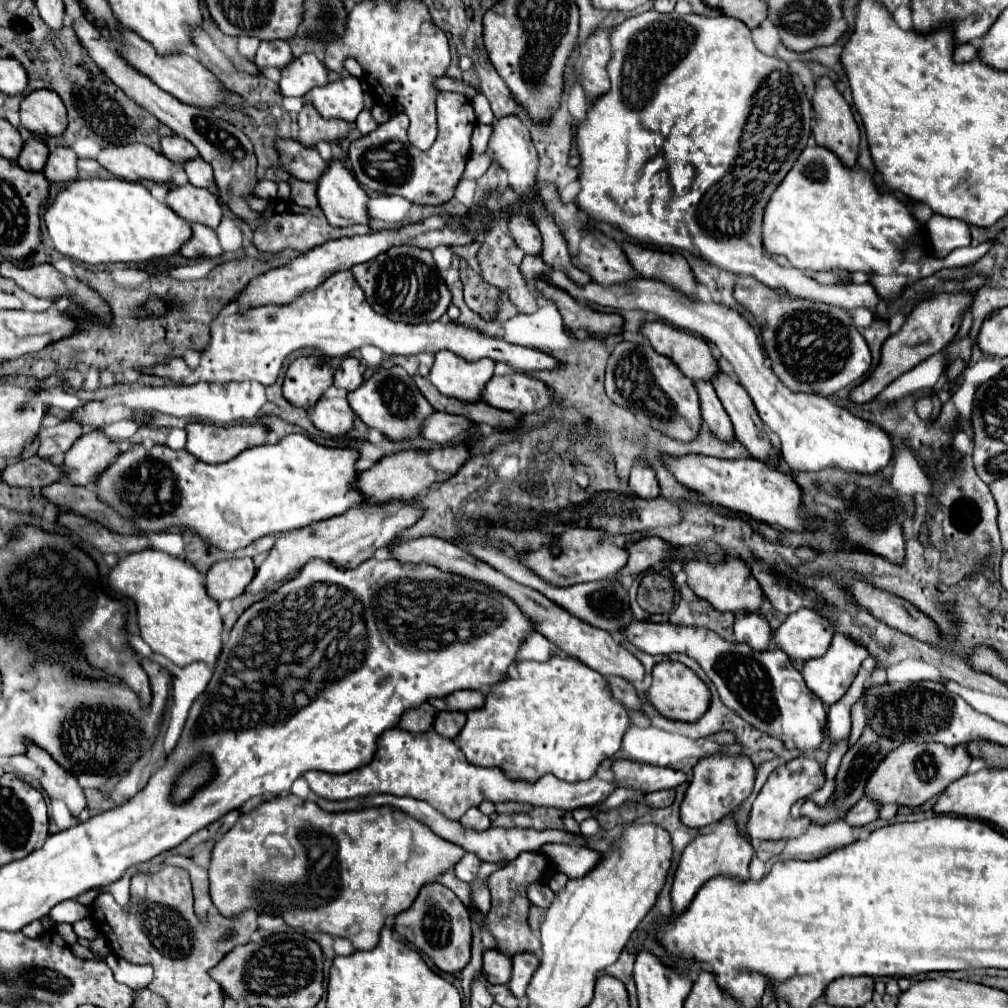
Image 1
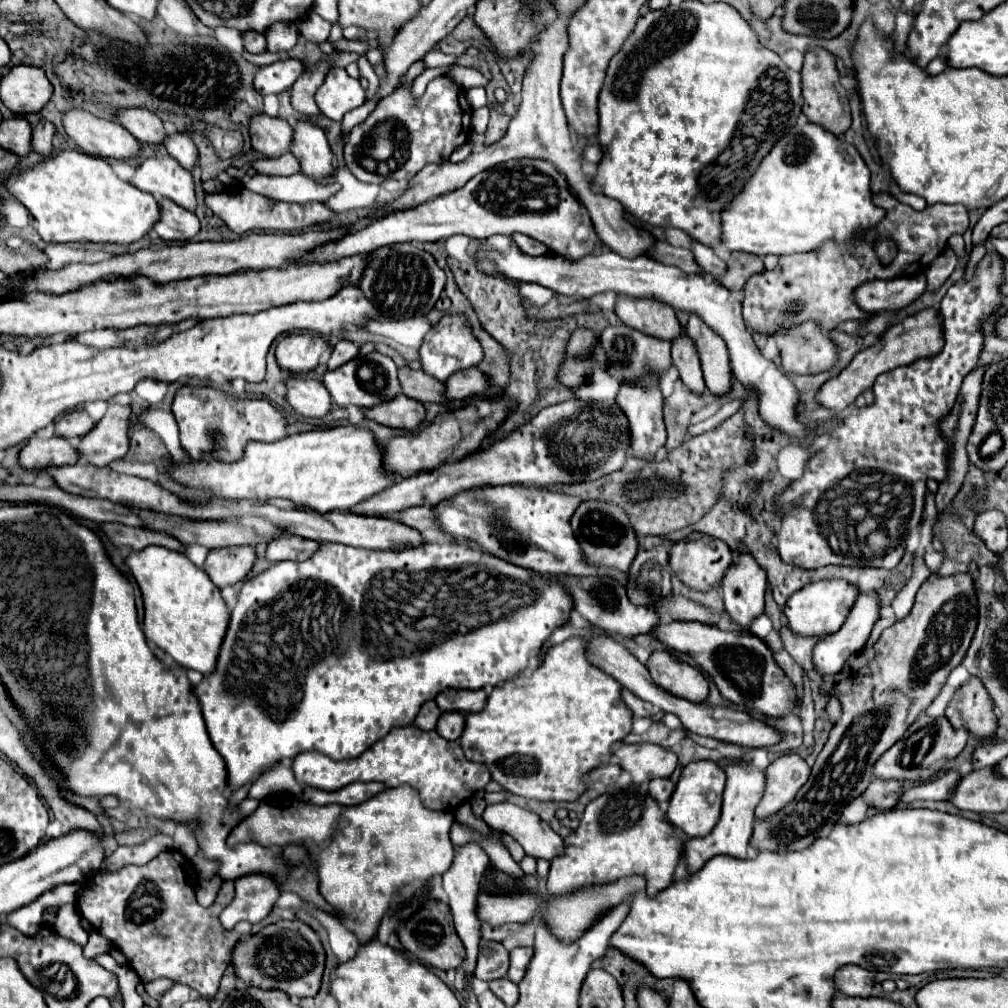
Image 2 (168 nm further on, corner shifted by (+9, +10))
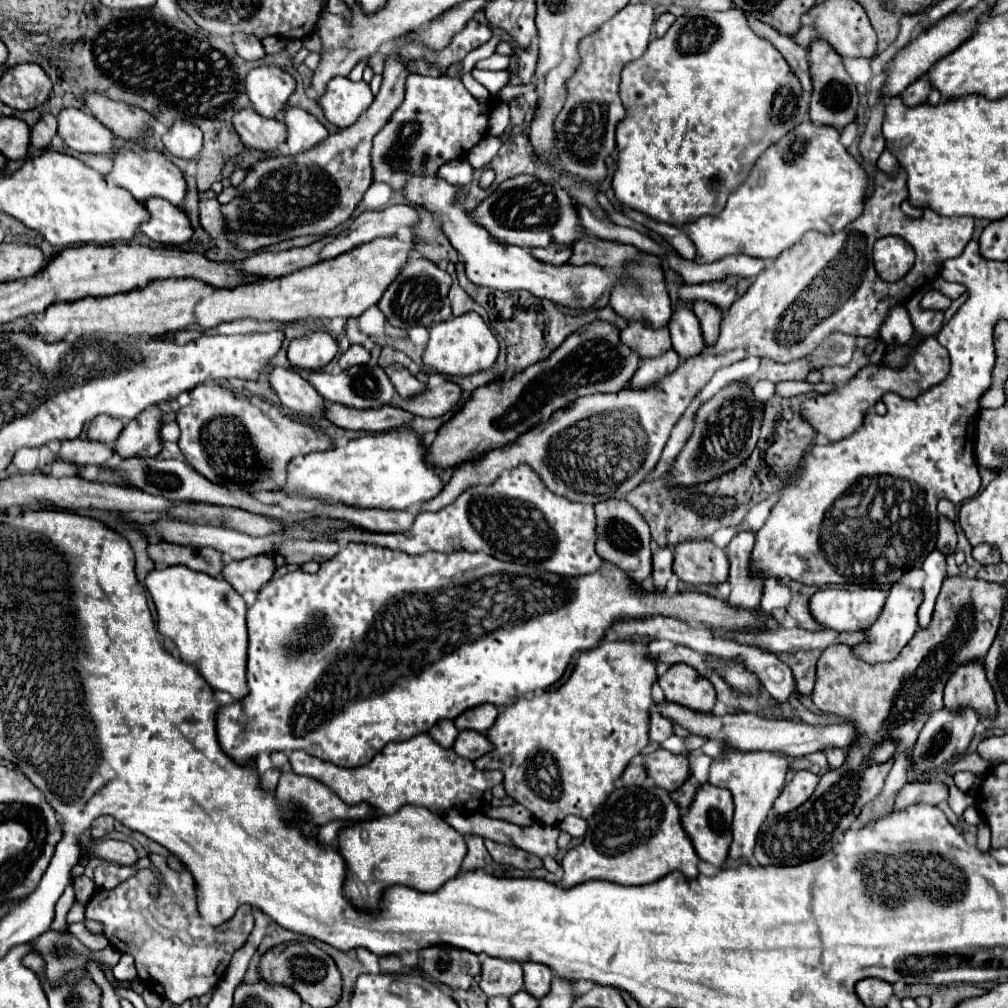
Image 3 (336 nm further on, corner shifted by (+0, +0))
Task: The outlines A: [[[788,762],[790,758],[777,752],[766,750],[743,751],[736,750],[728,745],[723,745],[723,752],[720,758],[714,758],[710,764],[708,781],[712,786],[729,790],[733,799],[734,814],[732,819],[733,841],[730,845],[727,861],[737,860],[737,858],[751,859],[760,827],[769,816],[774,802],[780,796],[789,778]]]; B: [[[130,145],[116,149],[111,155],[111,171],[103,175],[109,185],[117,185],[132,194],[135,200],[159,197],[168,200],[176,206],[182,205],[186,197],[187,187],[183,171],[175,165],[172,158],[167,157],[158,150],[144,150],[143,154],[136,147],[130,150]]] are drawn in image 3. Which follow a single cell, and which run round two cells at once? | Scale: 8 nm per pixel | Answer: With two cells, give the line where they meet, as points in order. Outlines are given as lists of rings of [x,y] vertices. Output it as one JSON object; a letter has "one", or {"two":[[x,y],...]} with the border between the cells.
{"A":"one","B":"one"}

